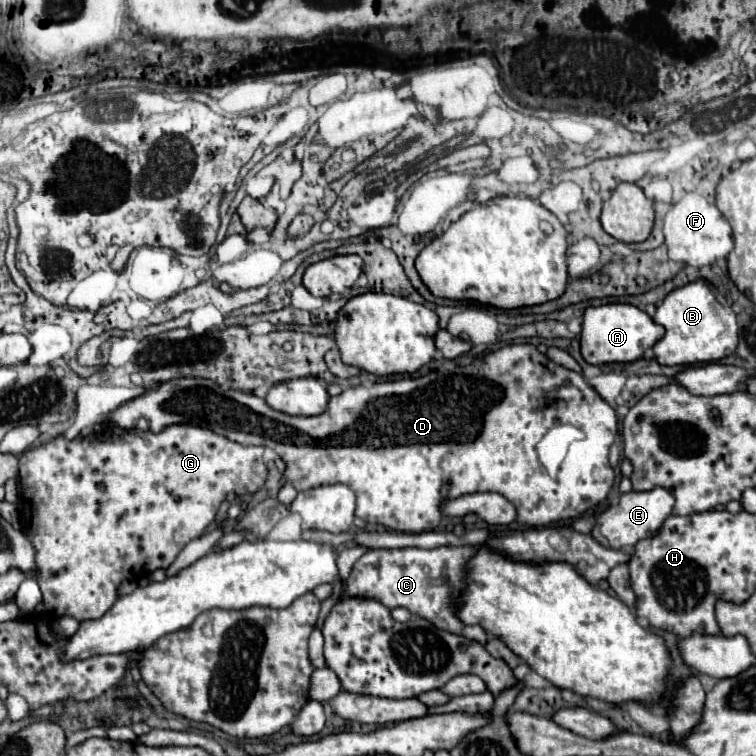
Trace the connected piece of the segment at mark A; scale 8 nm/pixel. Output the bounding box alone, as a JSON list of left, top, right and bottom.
[580,304,664,364]

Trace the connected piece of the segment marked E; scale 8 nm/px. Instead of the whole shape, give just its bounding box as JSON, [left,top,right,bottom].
[592,488,674,550]

